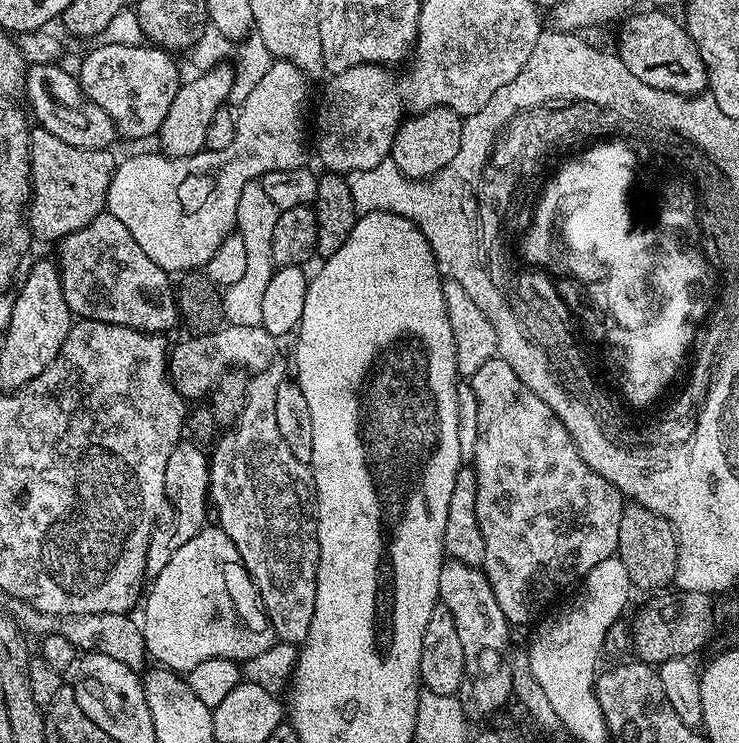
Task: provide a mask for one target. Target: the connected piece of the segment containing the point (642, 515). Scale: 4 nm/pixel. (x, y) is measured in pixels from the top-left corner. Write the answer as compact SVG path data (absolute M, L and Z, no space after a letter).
M629 503L625 507L624 513L622 514L622 522L618 525L618 546L616 547L616 556L620 558L622 564L626 566L626 571L629 575L630 582L632 583L633 589L640 590L640 588L660 588L656 590L664 590L667 584L671 585L676 579L676 563L678 562L678 542L676 541L676 532L672 528L672 523L668 521L665 516L659 516L651 512L649 508L643 508L641 504Z

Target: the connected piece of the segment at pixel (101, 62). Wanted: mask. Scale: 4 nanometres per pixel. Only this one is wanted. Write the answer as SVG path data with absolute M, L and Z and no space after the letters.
M101 42L93 52L88 52L84 56L84 61L80 64L78 79L80 88L84 95L90 98L114 122L117 133L128 140L144 140L147 136L155 137L159 133L162 122L166 118L166 113L170 110L170 102L174 102L174 94L178 94L182 83L182 75L176 69L176 64L171 55L163 48L155 46L114 46L107 42Z

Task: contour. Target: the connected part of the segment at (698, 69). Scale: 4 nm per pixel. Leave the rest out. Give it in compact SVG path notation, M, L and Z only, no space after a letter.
M640 12L637 16L631 16L619 25L618 55L626 70L630 70L634 78L646 82L646 86L654 86L658 90L666 90L679 96L703 93L708 86L708 71L687 27L664 12Z

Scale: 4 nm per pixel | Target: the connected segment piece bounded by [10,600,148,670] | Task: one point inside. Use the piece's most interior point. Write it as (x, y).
(114, 633)

